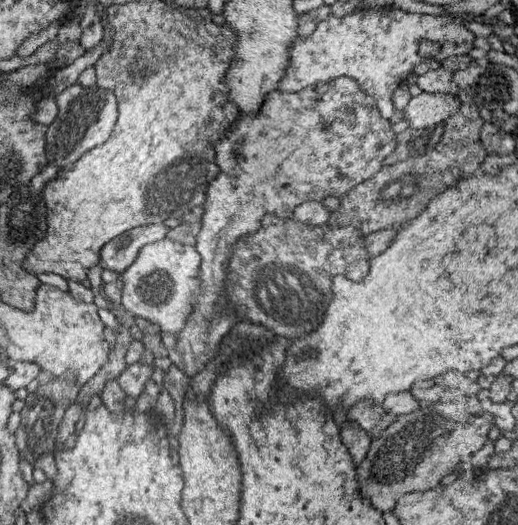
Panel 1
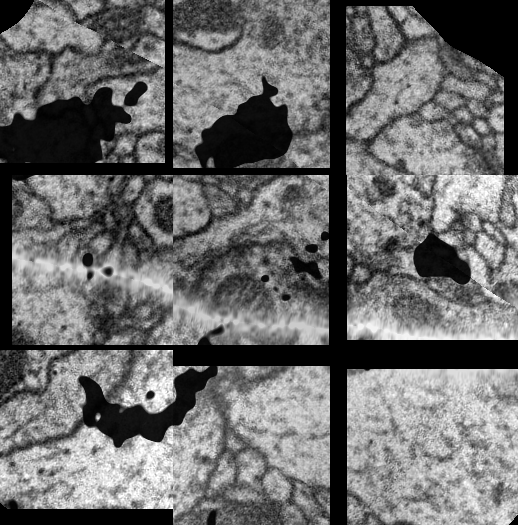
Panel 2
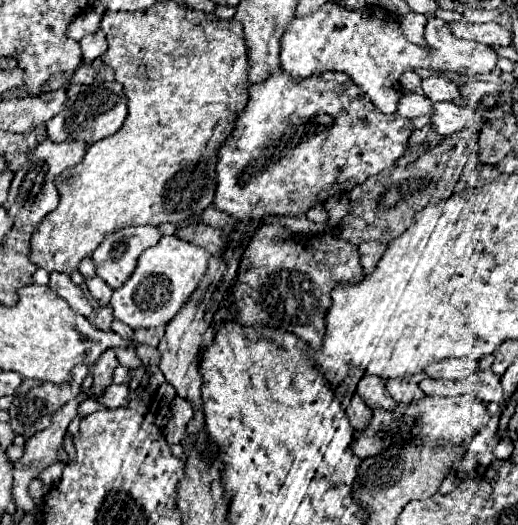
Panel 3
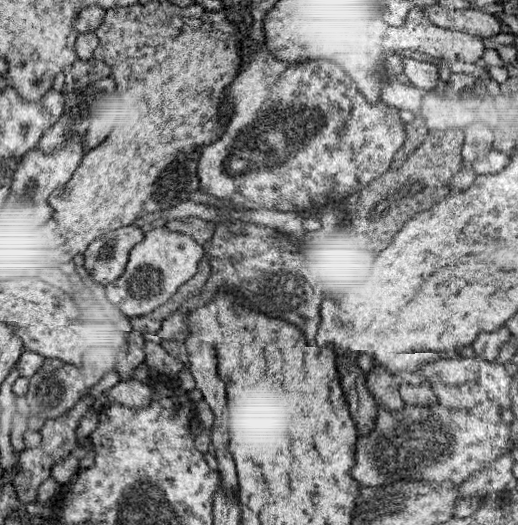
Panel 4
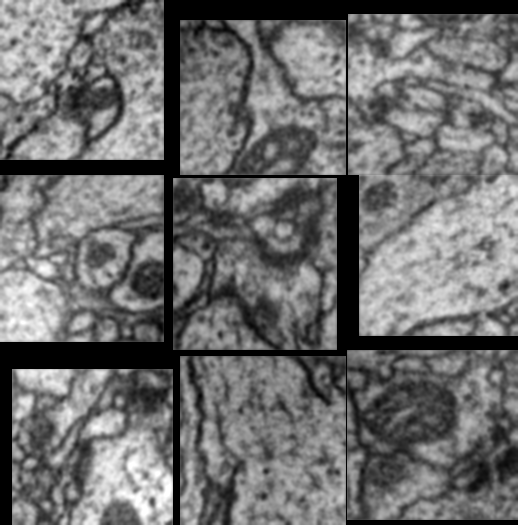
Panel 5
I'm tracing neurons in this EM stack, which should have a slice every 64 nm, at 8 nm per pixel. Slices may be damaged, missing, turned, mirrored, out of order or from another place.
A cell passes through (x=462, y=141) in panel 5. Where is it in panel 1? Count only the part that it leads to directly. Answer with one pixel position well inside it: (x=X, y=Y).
(x=423, y=111)

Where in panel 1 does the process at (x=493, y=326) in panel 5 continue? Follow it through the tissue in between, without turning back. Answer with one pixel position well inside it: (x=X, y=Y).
(x=504, y=420)

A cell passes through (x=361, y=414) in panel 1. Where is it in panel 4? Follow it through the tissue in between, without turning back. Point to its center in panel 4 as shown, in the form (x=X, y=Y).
(x=387, y=390)

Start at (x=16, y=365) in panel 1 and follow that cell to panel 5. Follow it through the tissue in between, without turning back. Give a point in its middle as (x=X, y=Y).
(x=23, y=407)

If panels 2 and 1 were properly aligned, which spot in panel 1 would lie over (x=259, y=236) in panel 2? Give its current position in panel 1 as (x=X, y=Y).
(x=242, y=231)

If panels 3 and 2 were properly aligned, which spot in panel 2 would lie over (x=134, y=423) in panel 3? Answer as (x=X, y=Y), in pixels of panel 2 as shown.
(x=92, y=290)

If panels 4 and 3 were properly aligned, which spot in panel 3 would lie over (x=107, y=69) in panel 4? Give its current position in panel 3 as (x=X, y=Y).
(x=116, y=71)

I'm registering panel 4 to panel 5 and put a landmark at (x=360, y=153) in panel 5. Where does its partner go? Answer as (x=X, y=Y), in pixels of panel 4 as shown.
(x=368, y=140)

